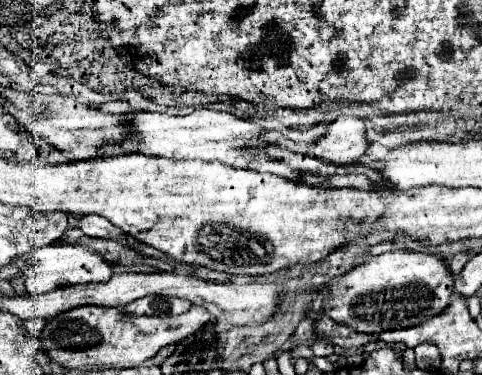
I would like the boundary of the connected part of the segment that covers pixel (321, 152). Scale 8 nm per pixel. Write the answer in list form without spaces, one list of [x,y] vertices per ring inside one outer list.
[[[340,116],[328,124],[326,134],[316,140],[314,156],[324,162],[348,164],[364,154],[368,148],[366,128],[358,116]]]

